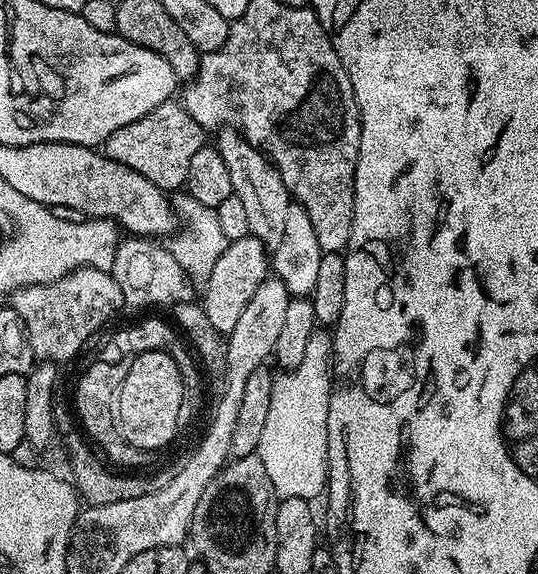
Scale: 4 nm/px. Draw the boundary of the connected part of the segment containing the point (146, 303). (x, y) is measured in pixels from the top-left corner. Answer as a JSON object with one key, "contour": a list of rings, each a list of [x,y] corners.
{"contour":[[[126,237],[119,244],[113,257],[113,267],[110,272],[120,287],[123,302],[129,307],[150,307],[152,305],[174,306],[180,302],[188,302],[195,298],[196,283],[187,275],[180,263],[177,263],[167,246],[156,244],[159,242],[144,237]]]}

